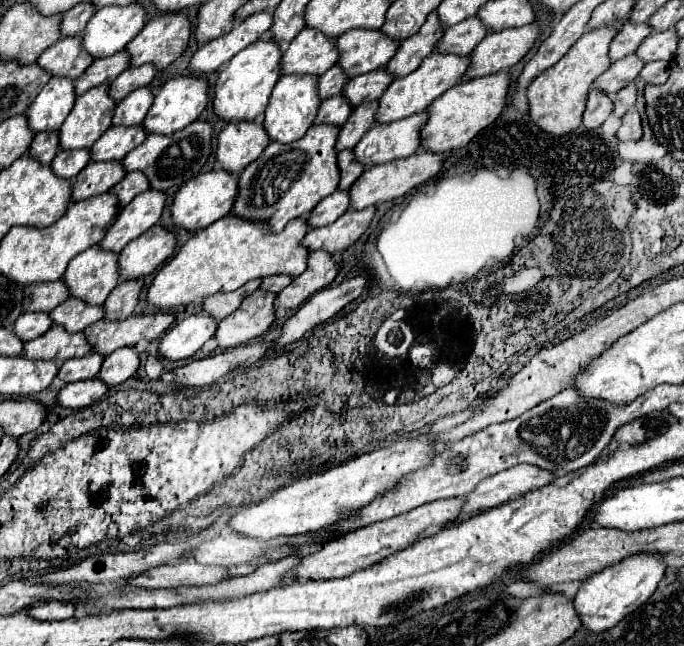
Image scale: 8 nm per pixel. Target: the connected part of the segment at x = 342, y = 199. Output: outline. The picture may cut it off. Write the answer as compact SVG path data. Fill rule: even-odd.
M333 192L331 196L323 198L307 216L307 226L313 228L321 228L327 224L333 224L341 214L345 214L345 210L349 208L349 194L347 192Z

